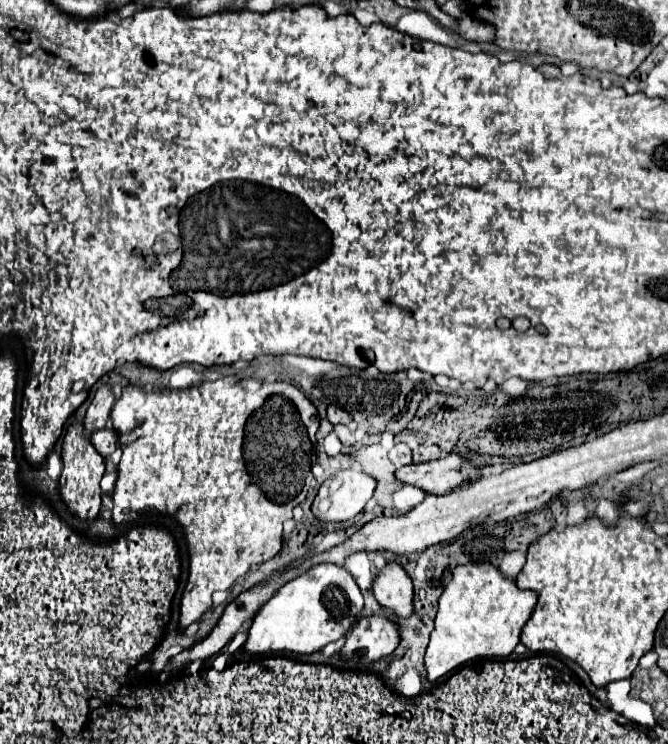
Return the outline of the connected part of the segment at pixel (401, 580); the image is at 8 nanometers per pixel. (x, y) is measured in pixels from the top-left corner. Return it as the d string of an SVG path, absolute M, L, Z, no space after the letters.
M385 563L377 573L371 591L375 599L397 617L409 617L413 613L413 583L399 563Z

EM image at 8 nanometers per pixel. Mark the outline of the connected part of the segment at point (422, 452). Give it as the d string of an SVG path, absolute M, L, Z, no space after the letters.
M419 445L417 449L413 449L413 461L429 461L439 457L439 447L437 445Z

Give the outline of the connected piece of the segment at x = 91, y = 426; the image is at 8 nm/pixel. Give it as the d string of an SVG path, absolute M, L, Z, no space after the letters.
M101 385L87 409L87 415L85 415L85 429L89 433L105 427L105 423L111 415L113 403L115 403L115 395L113 395L111 385Z

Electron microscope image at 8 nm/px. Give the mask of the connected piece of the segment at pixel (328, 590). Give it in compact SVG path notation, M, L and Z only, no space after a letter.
M321 563L281 585L269 601L259 607L245 641L249 653L309 655L343 637L363 609L363 595L351 573L333 563Z

